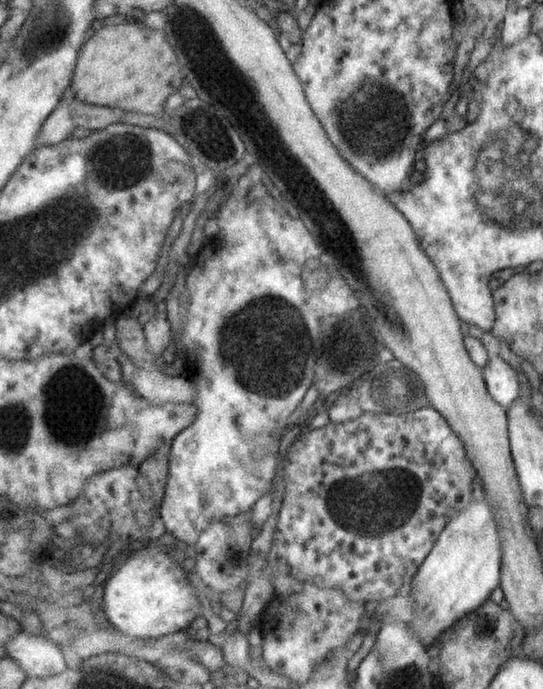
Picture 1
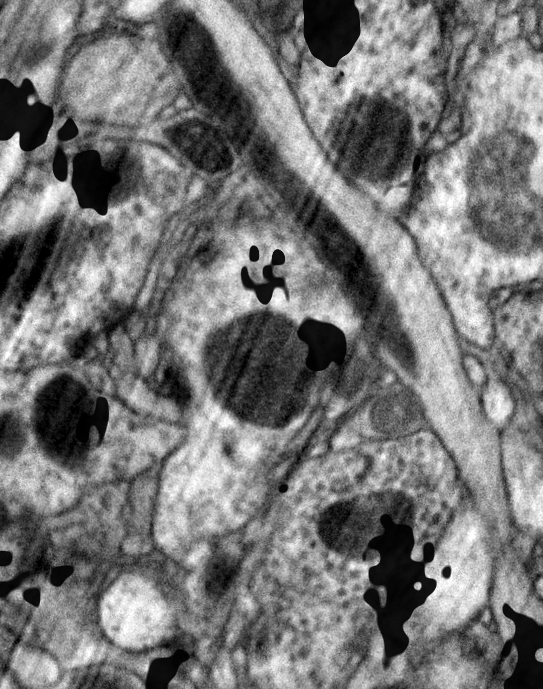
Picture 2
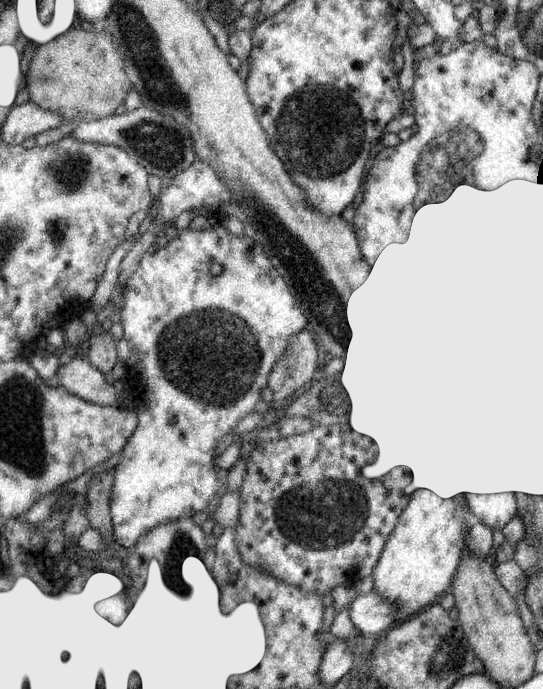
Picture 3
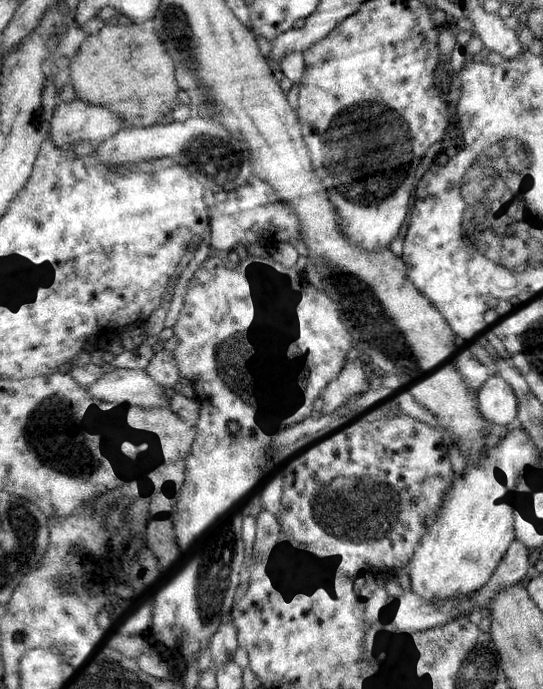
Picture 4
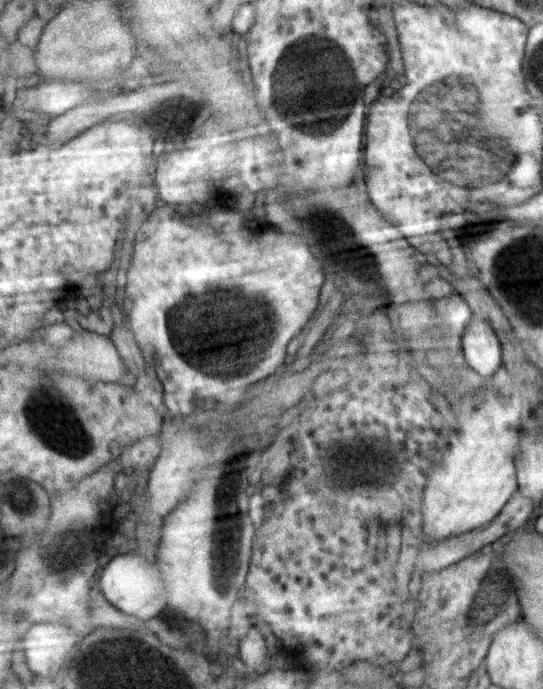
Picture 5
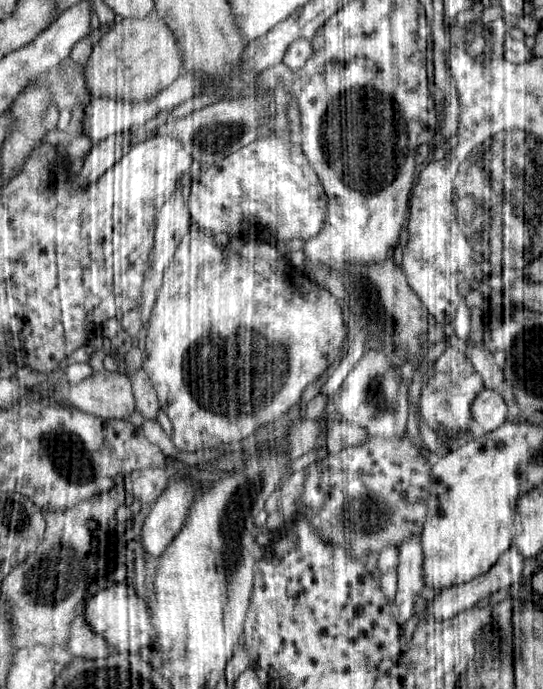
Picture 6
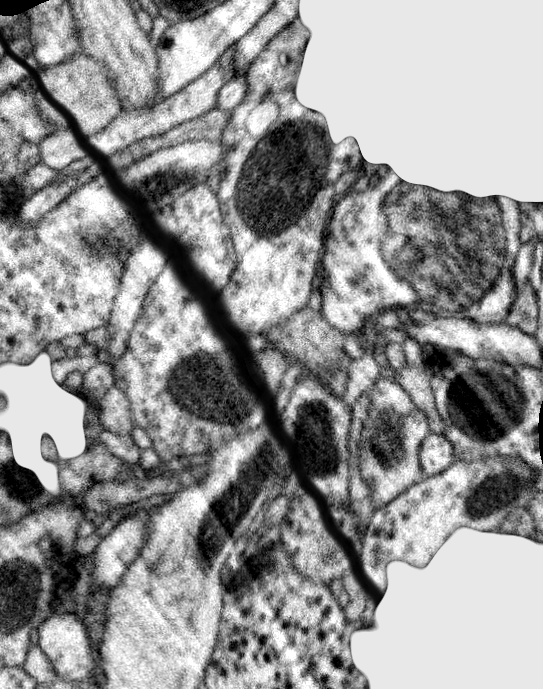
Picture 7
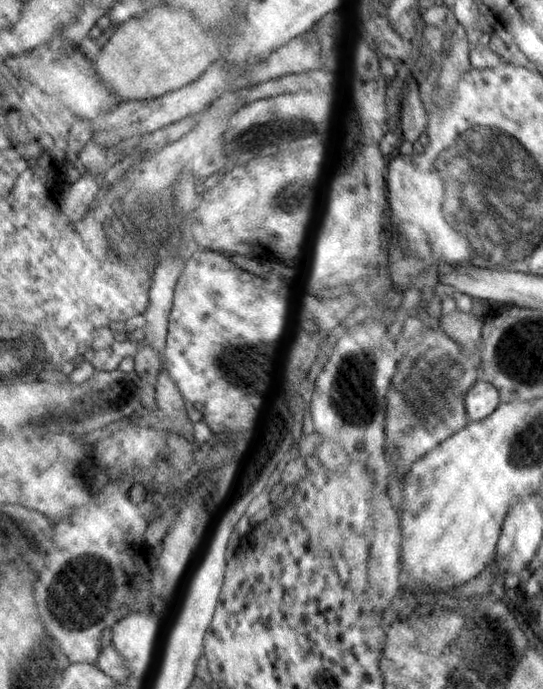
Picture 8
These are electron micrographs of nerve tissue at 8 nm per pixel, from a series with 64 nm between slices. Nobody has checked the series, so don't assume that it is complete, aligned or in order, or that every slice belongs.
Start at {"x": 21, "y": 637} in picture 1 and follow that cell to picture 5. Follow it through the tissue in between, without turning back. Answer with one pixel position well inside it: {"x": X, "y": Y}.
{"x": 45, "y": 647}

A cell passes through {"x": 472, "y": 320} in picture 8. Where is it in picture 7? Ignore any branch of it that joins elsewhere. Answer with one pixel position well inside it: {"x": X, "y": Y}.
{"x": 413, "y": 381}

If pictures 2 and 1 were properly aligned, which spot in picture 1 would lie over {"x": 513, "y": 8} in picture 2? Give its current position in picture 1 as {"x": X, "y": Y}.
{"x": 523, "y": 4}

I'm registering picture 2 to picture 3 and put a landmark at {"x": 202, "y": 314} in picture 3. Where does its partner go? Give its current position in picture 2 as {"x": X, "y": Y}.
{"x": 247, "y": 322}

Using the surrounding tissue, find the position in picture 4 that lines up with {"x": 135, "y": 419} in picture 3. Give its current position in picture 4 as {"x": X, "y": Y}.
{"x": 199, "y": 424}

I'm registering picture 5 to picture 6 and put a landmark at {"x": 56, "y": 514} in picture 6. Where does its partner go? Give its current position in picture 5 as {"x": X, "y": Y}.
{"x": 57, "y": 489}

